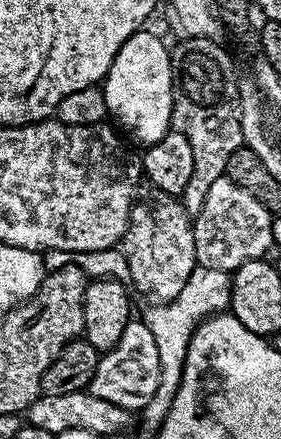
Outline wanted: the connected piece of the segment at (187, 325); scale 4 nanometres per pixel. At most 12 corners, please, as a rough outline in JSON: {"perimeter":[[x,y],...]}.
{"perimeter":[[196,266],[177,298],[145,313],[169,402],[193,334],[231,307],[231,276]]}

